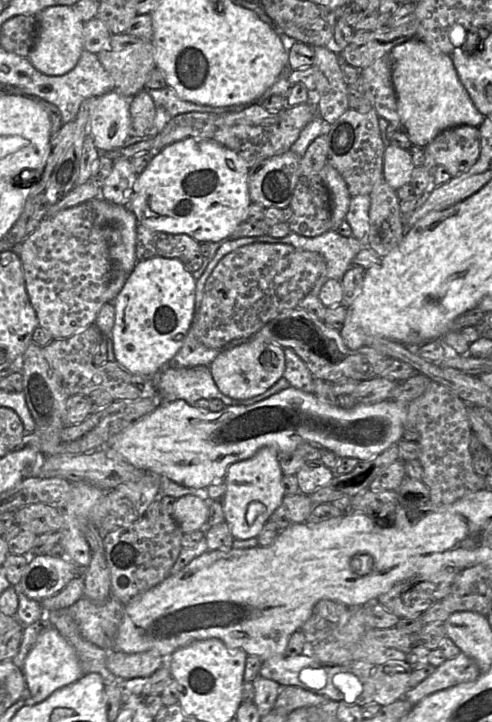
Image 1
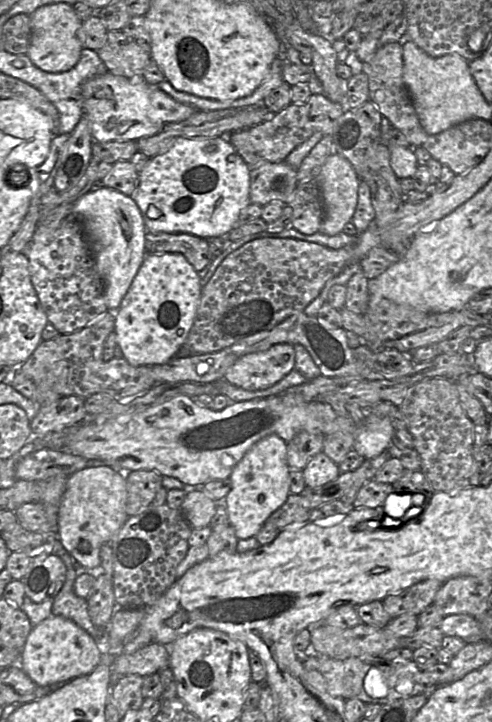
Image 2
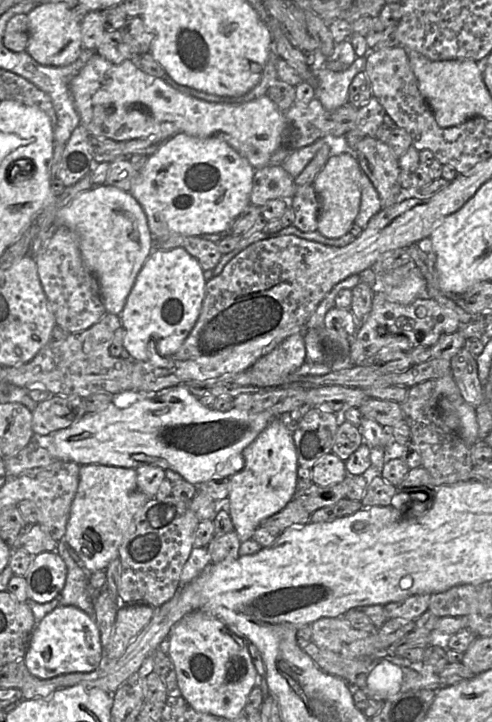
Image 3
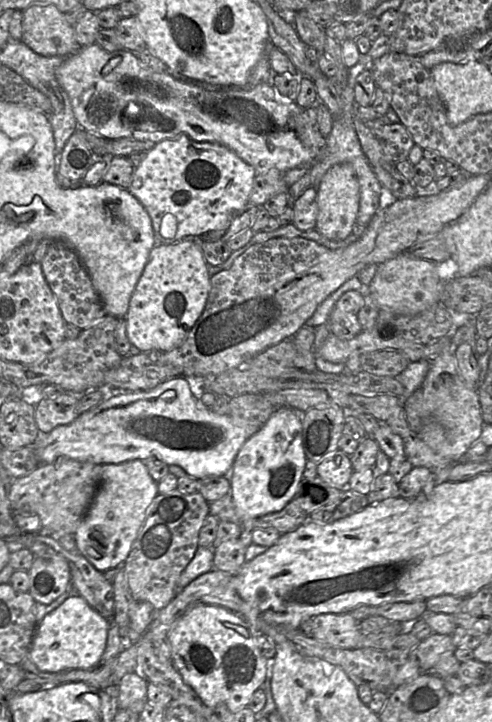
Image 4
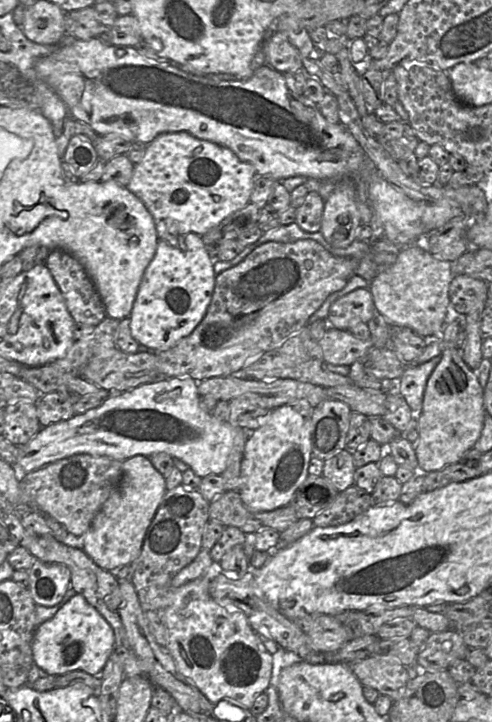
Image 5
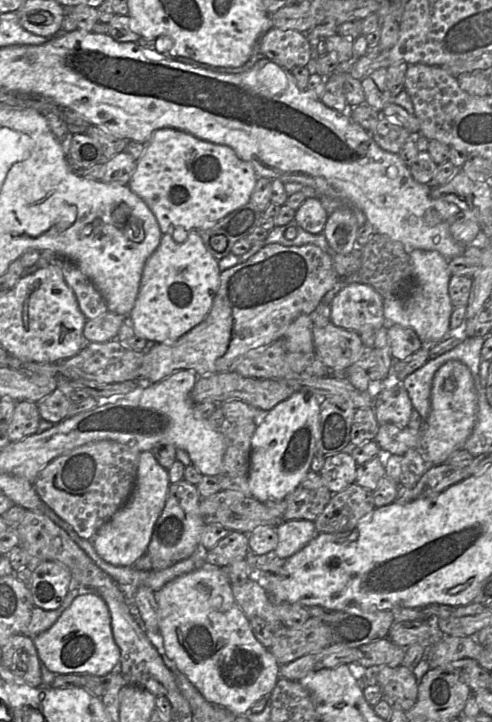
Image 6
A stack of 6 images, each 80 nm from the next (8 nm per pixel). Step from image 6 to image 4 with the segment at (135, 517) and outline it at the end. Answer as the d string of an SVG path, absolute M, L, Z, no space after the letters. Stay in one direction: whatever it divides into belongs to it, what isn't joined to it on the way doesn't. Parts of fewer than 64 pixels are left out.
M134 459L118 464L95 465L98 489L86 516L74 534L78 551L99 571L123 565L143 525L145 513L152 500L158 495L158 483L149 475L142 460Z

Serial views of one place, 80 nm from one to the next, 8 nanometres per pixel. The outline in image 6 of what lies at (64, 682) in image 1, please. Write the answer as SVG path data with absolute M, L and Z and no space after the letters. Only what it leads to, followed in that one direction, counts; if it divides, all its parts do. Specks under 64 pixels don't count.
M97 593L77 596L55 624L47 631L34 637L33 641L41 663L55 674L77 673L104 676L119 667L120 650L113 637L109 608Z

